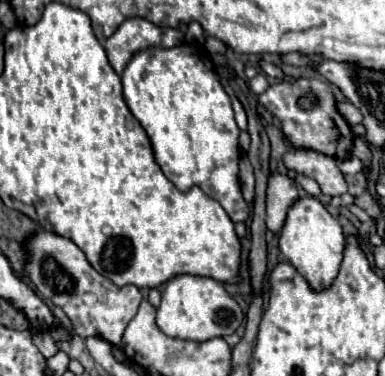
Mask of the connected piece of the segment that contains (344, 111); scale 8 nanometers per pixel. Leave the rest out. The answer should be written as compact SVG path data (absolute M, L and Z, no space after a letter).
M338 103L338 111L340 111L340 115L350 123L350 125L356 125L356 123L362 123L362 113L352 105L352 103Z

